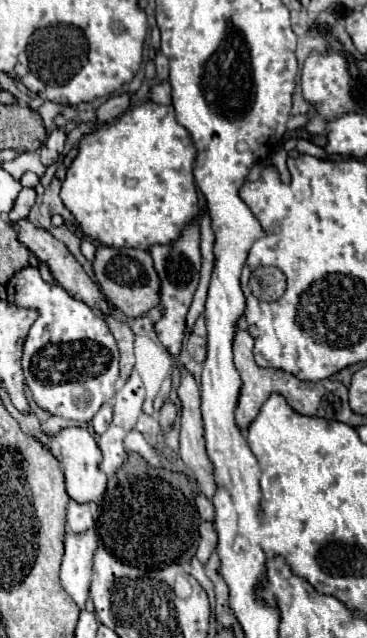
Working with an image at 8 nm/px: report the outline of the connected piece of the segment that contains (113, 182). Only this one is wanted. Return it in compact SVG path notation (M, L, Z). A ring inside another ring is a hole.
M144 102L126 110L114 124L98 128L80 140L80 150L70 164L62 182L60 198L64 206L80 222L84 234L114 248L150 248L152 244L168 244L178 238L186 222L198 216L200 204L192 176L196 150L190 134L174 118L172 106Z

